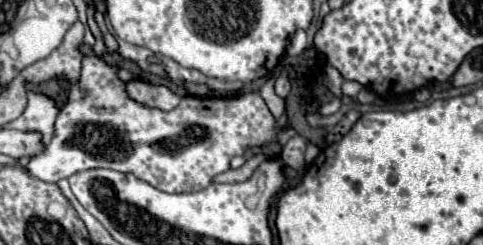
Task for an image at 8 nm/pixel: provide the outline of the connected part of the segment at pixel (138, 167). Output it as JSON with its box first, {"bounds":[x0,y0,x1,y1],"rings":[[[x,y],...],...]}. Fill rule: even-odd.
{"bounds":[27,56,277,192],"rings":[[[97,56],[83,58],[79,90],[81,98],[69,100],[59,110],[51,144],[41,154],[33,156],[27,164],[29,174],[43,182],[57,182],[61,178],[69,178],[79,170],[111,168],[119,172],[133,172],[137,178],[149,182],[163,192],[199,192],[211,184],[213,176],[229,170],[229,162],[233,156],[243,156],[247,148],[259,148],[263,144],[269,144],[275,140],[277,134],[277,122],[259,92],[249,92],[235,98],[187,96],[181,98],[181,104],[175,110],[163,112],[133,102],[125,92],[125,84],[117,78],[117,70],[113,66],[107,66]]]}

